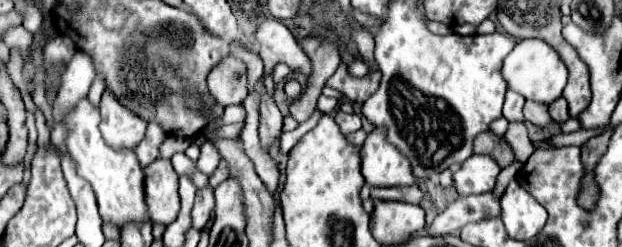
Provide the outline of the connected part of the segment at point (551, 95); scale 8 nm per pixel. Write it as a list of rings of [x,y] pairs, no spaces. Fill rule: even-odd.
[[[522,39],[516,43],[516,49],[504,59],[504,79],[508,87],[524,95],[526,99],[546,103],[550,105],[556,101],[568,81],[568,69],[564,61],[560,61],[560,55],[542,39]]]

